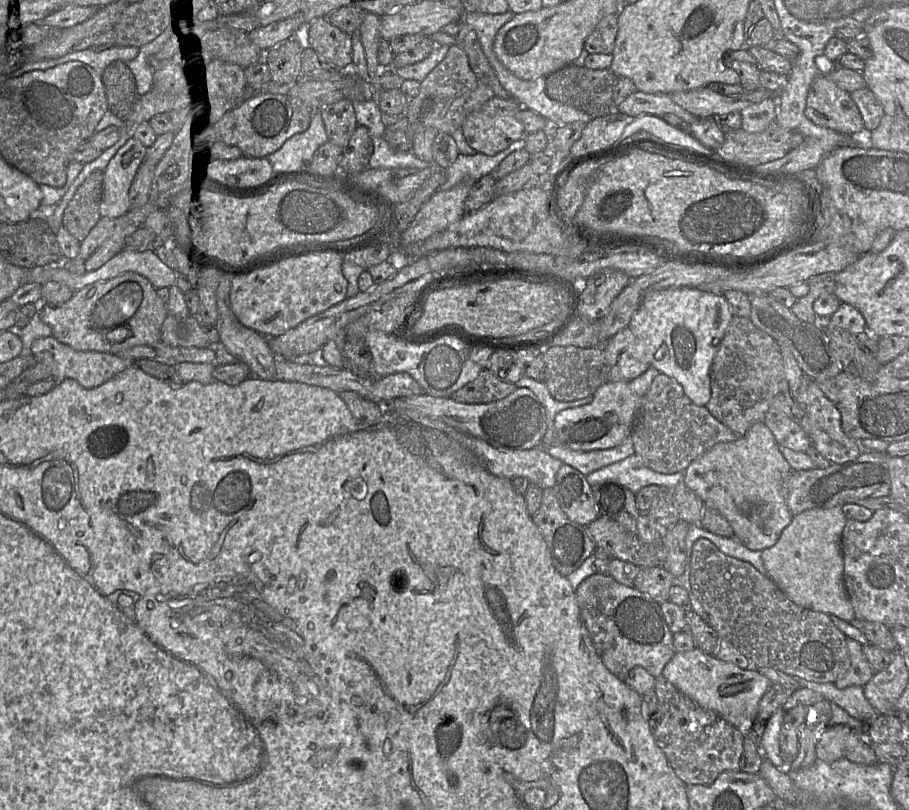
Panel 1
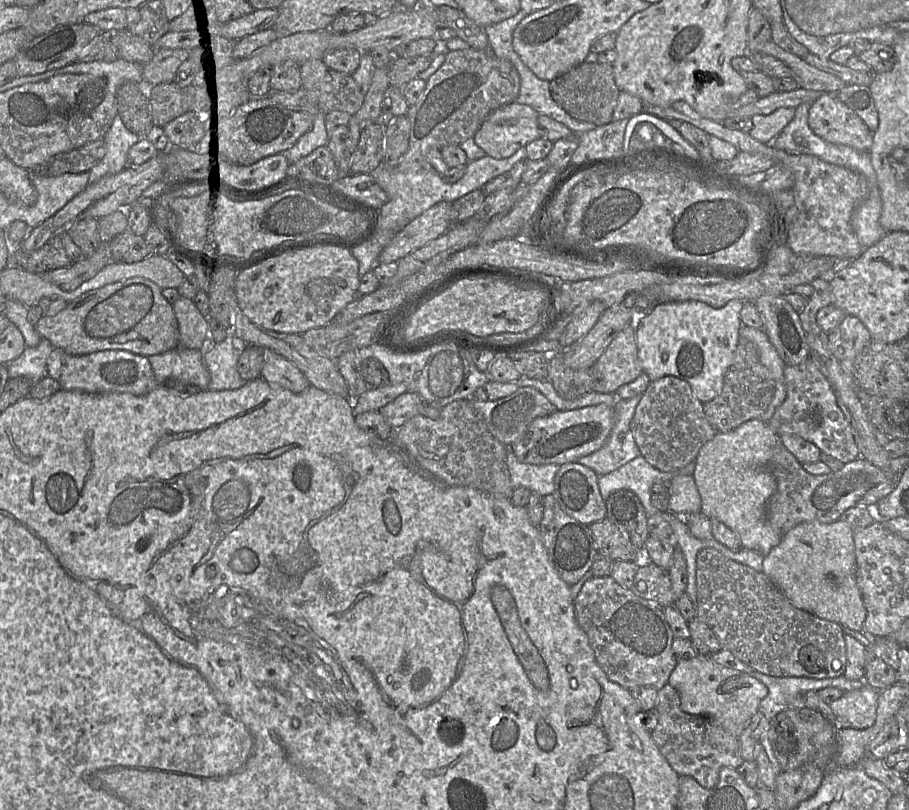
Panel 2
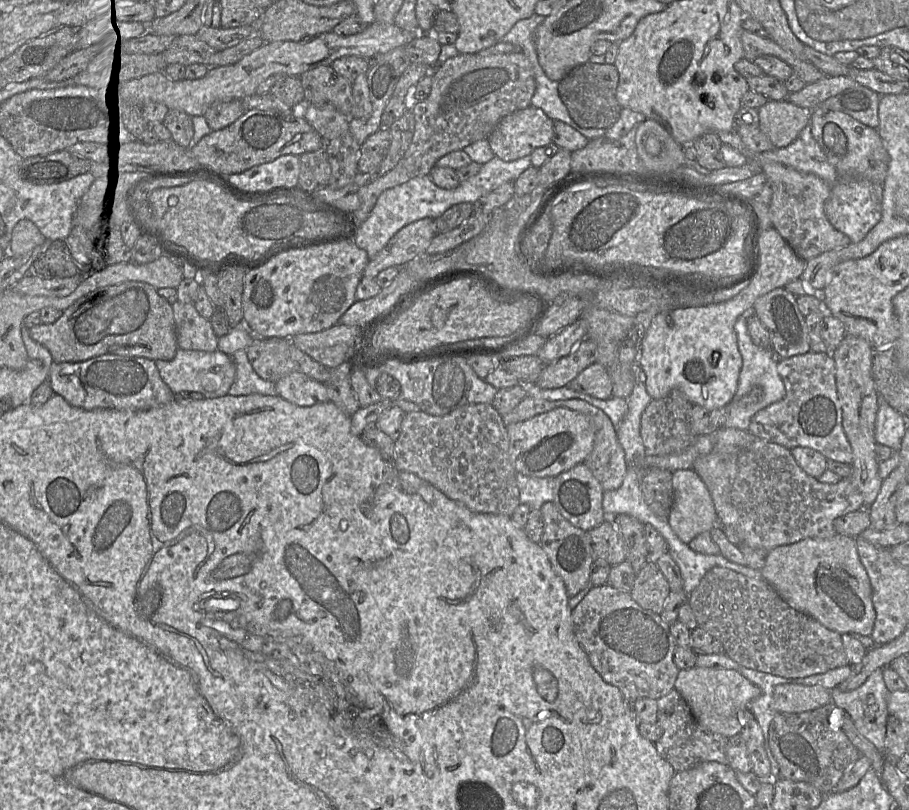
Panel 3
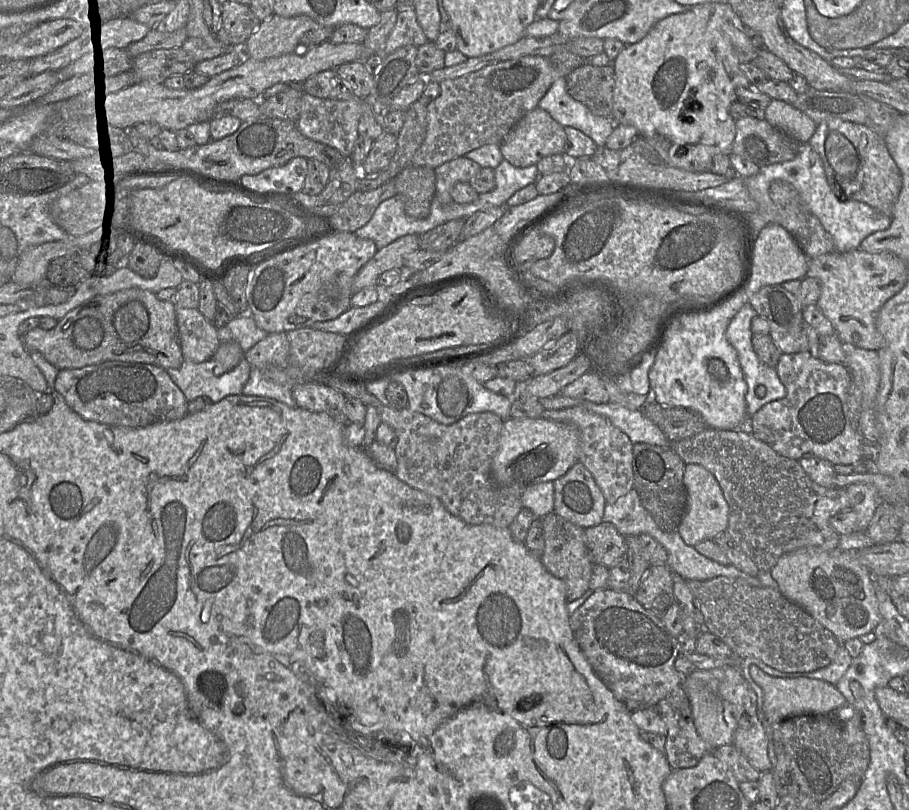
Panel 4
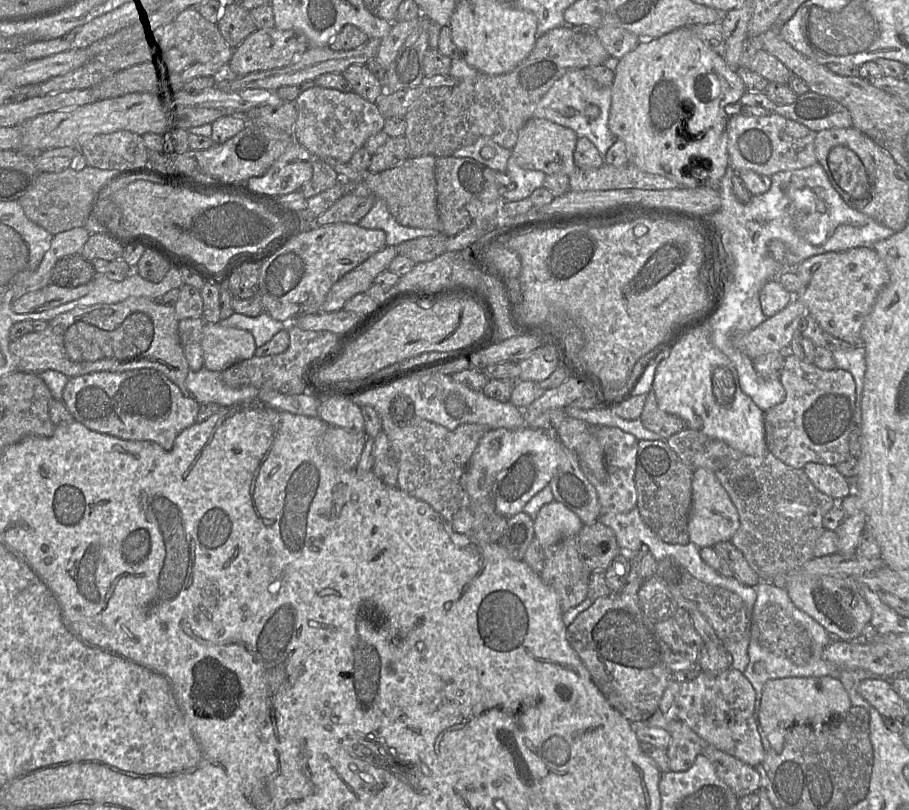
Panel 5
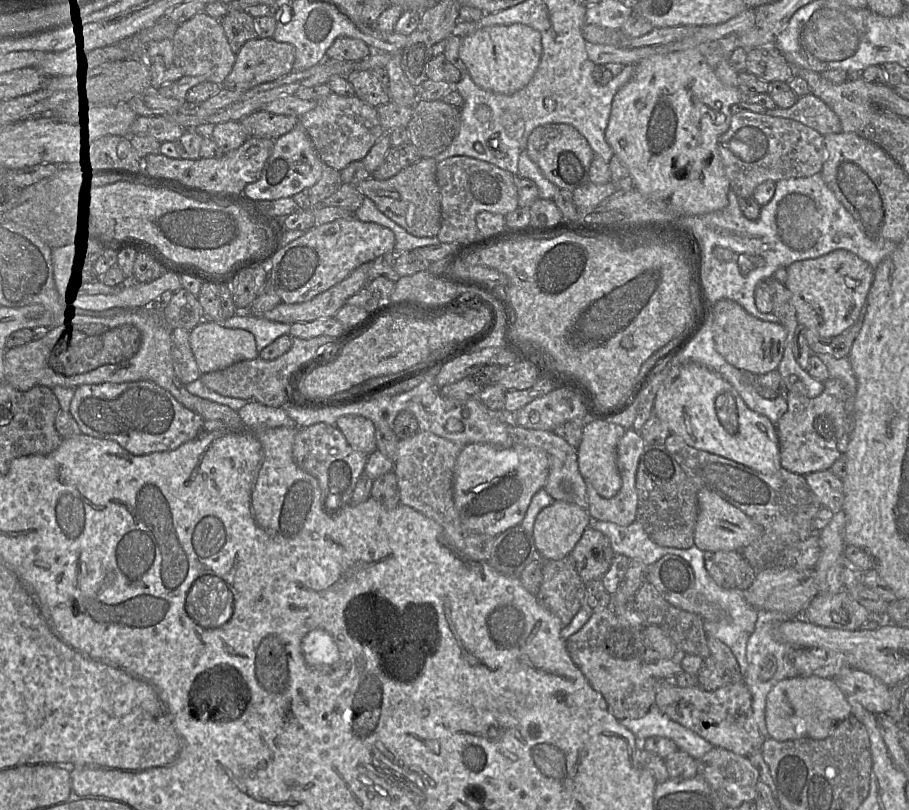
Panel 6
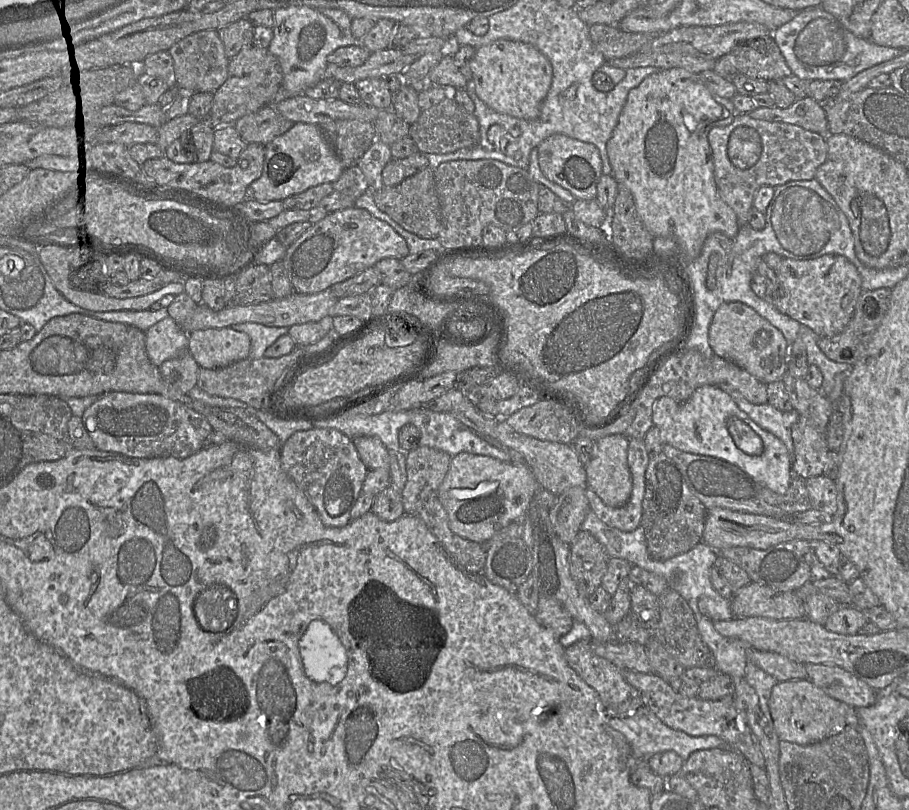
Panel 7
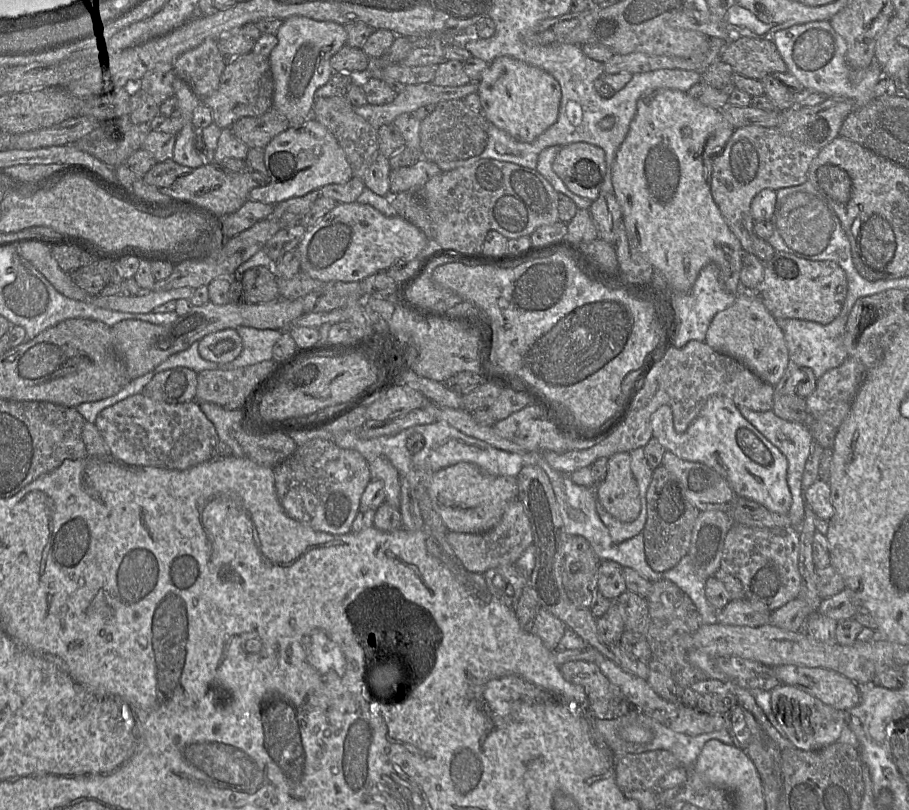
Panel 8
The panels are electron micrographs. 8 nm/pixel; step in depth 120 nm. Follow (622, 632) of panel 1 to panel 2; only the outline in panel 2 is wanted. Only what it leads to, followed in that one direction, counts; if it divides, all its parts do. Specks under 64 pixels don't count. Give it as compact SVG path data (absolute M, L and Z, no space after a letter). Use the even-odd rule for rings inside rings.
M593 576L588 579L574 600L577 623L586 633L597 663L611 681L629 691L642 686L660 690L668 683L677 665L678 660L672 651L674 636L663 608L656 602L637 596L631 589L622 587L611 576Z

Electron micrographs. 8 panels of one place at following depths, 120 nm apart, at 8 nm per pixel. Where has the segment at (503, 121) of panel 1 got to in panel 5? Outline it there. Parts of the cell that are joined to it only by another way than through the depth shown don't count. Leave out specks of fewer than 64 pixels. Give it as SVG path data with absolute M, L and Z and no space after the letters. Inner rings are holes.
M533 117L520 130L517 143L511 150L511 157L523 169L539 170L546 175L563 173L570 176L576 168L573 154L578 138L569 128L547 119Z

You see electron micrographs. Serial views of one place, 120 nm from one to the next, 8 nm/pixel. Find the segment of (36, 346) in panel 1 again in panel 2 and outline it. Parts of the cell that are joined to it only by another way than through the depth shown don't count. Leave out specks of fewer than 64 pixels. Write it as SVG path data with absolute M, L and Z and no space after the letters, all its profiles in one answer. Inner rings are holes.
M54 348L47 358L47 375L55 379L63 390L88 393L130 393L145 395L158 383L147 356L122 350L103 350L85 355L70 355Z

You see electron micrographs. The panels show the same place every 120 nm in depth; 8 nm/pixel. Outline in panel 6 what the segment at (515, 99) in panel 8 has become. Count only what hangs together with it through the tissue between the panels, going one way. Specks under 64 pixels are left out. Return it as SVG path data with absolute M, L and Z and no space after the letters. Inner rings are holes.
M495 25L478 29L461 39L459 57L474 83L487 91L512 95L523 89L534 76L542 55L541 34L523 25Z

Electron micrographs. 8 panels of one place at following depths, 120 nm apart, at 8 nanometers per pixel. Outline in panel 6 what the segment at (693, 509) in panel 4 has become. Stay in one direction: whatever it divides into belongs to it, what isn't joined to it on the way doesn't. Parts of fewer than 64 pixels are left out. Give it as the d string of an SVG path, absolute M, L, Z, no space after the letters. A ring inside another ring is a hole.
M708 489L698 490L698 516L694 532L694 545L705 553L717 551L741 551L763 533L760 525L716 493Z

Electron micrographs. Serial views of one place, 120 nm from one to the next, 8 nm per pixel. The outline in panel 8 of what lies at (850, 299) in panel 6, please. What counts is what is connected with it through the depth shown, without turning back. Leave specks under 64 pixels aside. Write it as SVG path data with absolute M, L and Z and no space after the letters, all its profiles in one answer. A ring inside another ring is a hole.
M776 251L773 257L762 262L764 275L755 290L775 319L800 319L830 324L844 305L848 282L844 270L833 261L811 261L785 252Z

